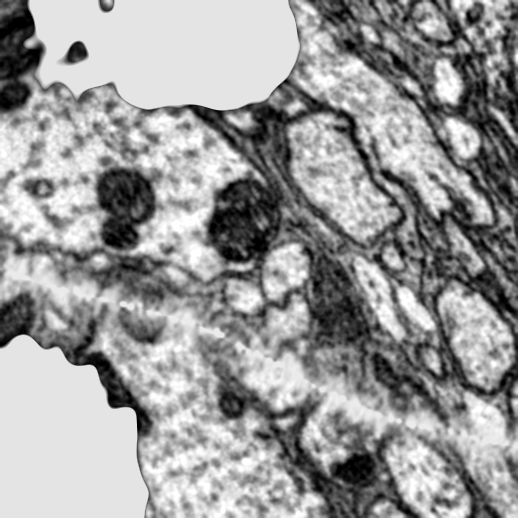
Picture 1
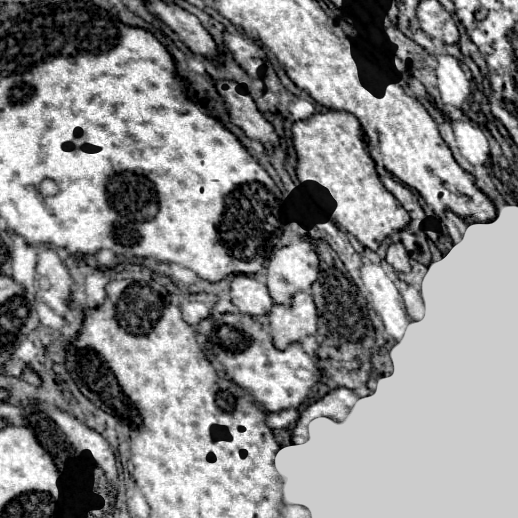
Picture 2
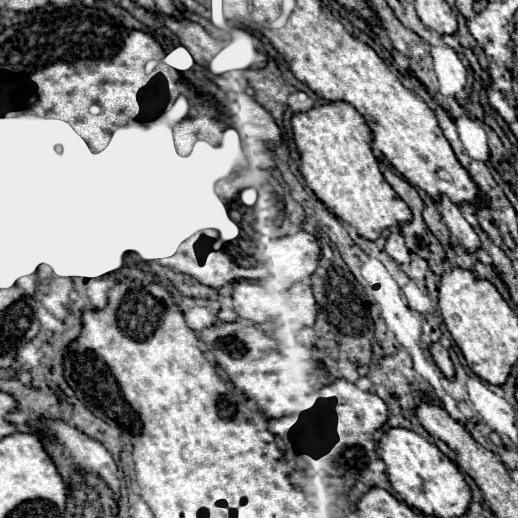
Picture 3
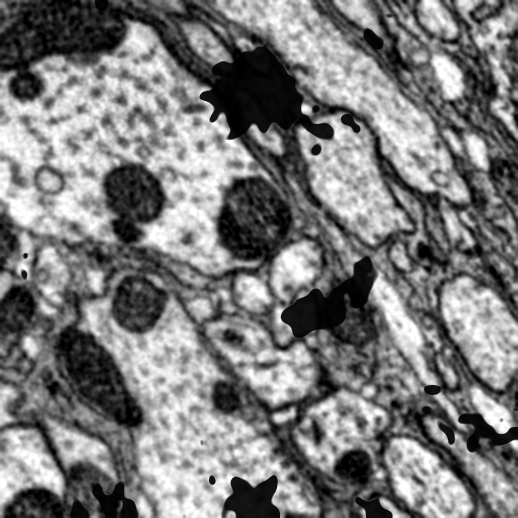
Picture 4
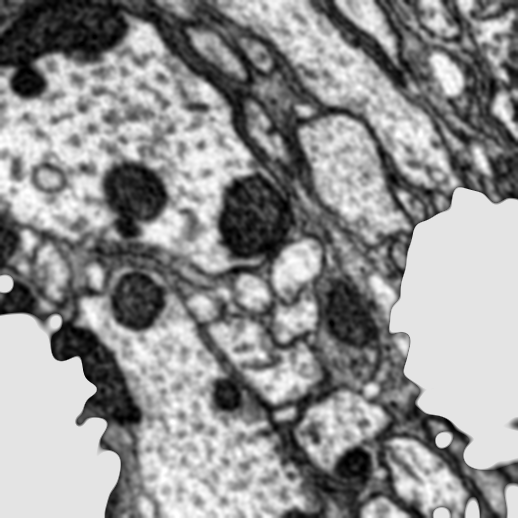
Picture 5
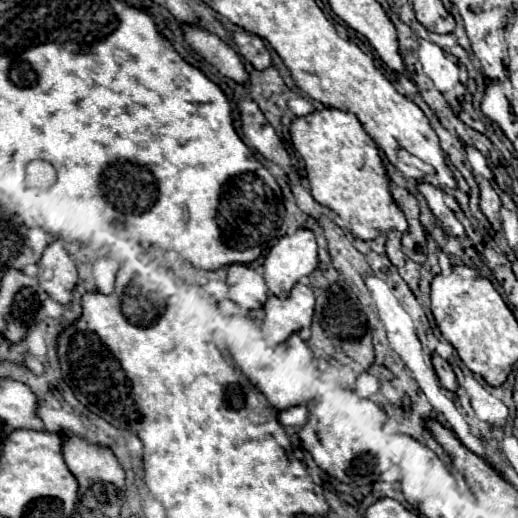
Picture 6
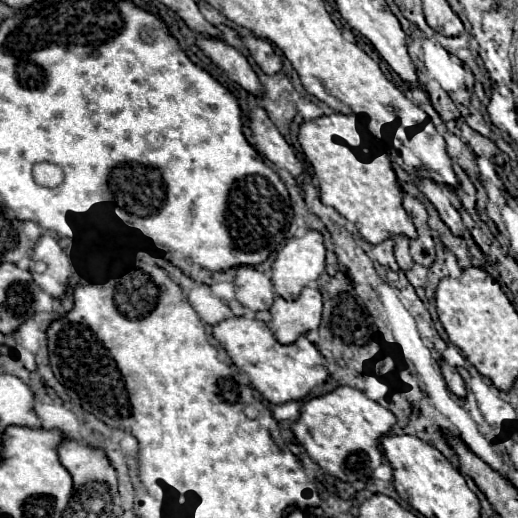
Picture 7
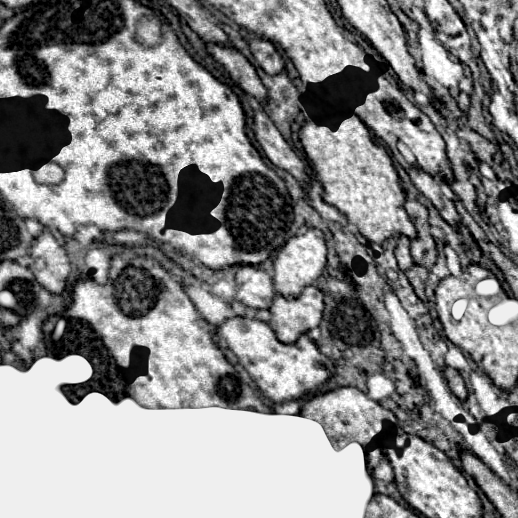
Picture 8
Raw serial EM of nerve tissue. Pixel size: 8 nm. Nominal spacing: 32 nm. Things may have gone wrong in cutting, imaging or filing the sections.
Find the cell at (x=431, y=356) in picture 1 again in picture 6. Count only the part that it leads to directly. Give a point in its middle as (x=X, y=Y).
(x=444, y=371)

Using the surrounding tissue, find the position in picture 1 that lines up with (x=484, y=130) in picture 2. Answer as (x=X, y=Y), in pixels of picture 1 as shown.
(x=478, y=128)

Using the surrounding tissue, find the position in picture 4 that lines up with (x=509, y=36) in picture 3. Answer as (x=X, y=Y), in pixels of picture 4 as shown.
(x=510, y=44)

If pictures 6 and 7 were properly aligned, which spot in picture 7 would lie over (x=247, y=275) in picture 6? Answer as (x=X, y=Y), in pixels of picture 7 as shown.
(x=254, y=279)

